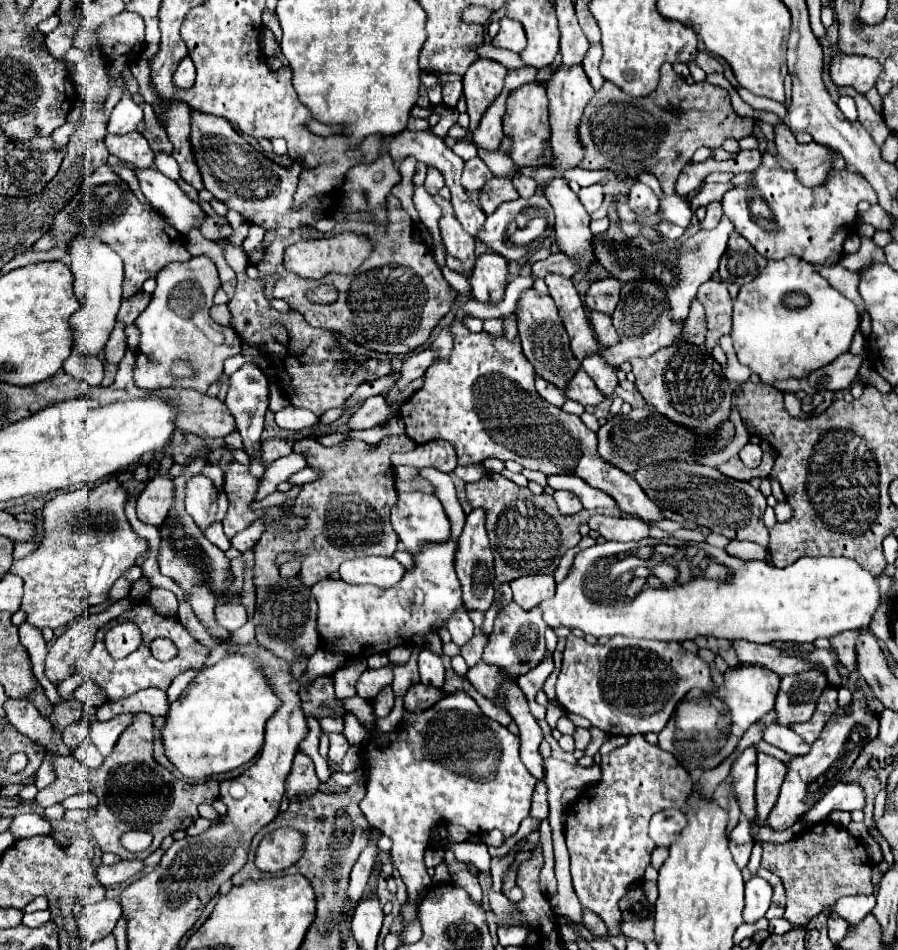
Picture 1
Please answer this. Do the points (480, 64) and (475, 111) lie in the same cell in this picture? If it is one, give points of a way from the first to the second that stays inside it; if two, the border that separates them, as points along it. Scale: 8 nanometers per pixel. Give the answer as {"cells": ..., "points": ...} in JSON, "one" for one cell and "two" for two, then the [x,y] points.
{"cells":"one","points":[[471,72]]}

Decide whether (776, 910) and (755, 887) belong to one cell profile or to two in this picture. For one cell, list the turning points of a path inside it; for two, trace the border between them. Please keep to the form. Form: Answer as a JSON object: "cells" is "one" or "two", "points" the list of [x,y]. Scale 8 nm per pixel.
{"cells":"two","points":[[757,875],[766,879],[773,888],[772,901],[765,917]]}

